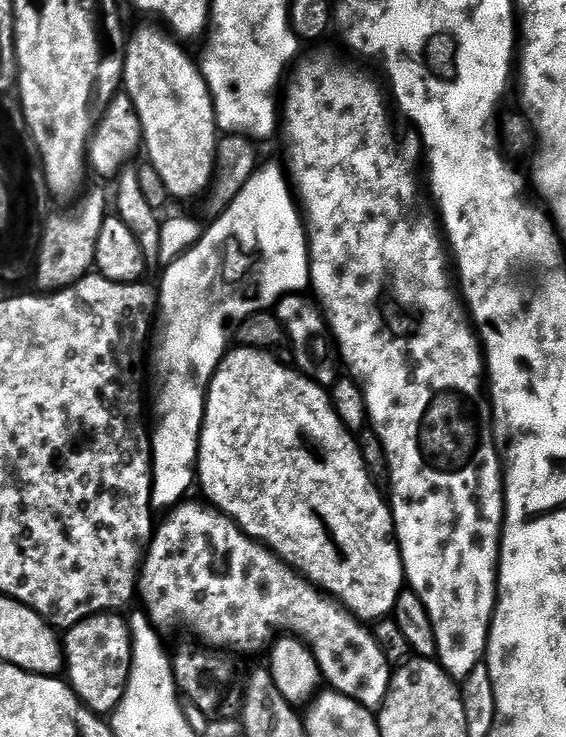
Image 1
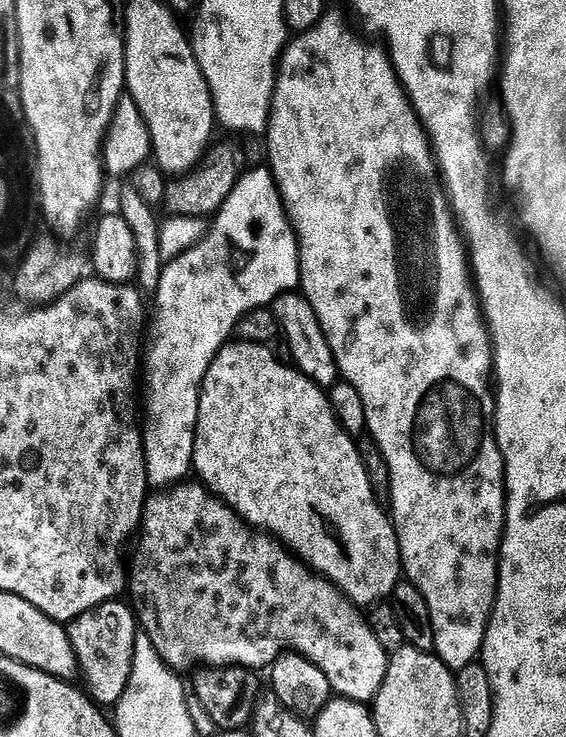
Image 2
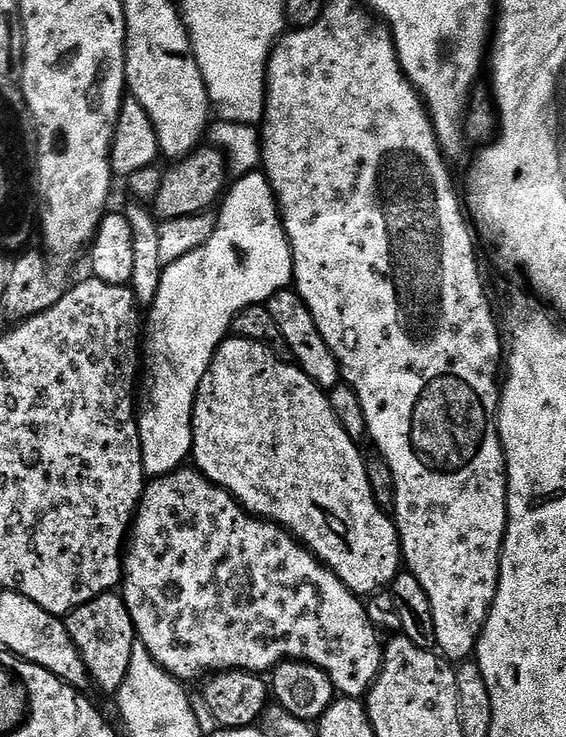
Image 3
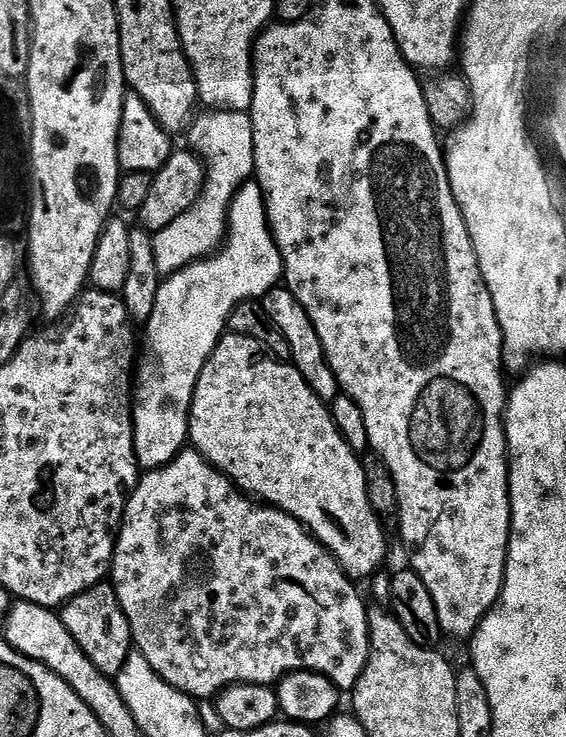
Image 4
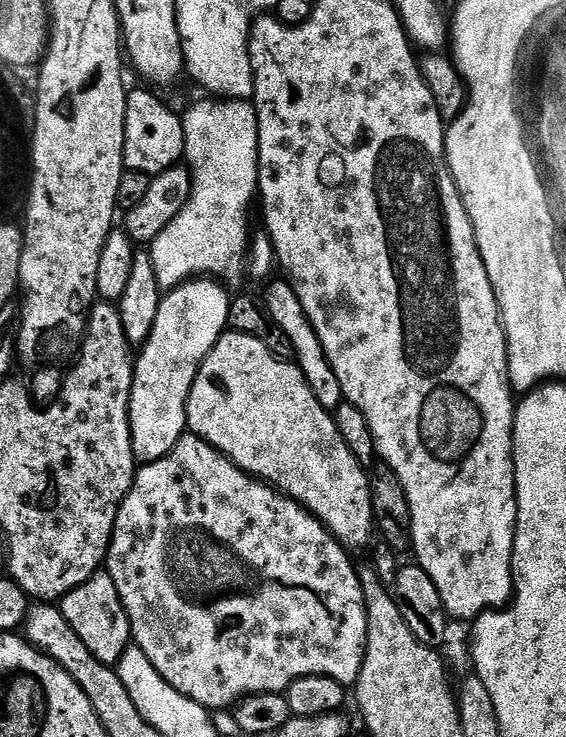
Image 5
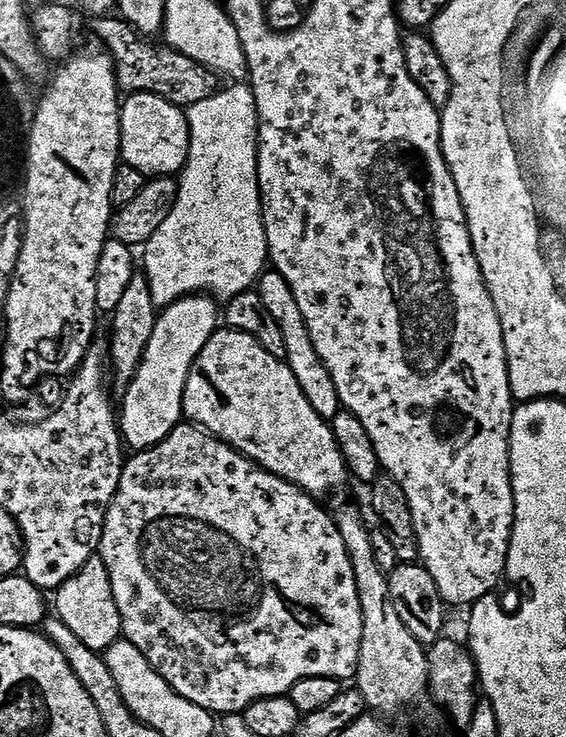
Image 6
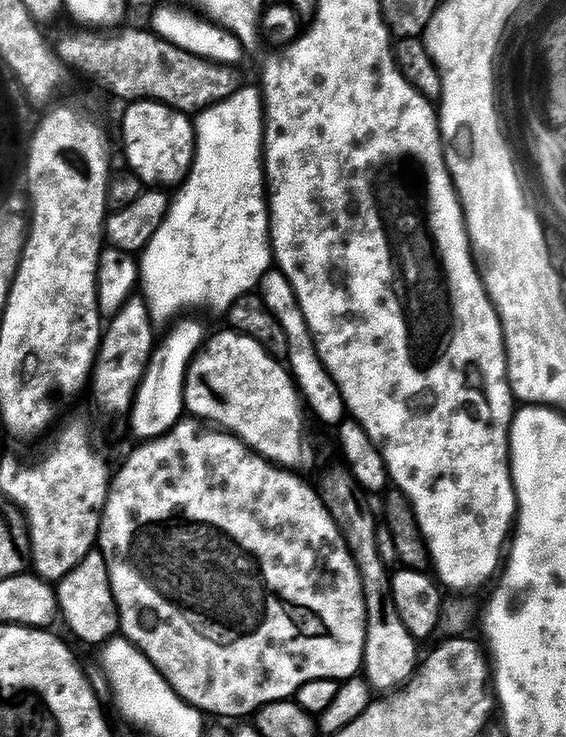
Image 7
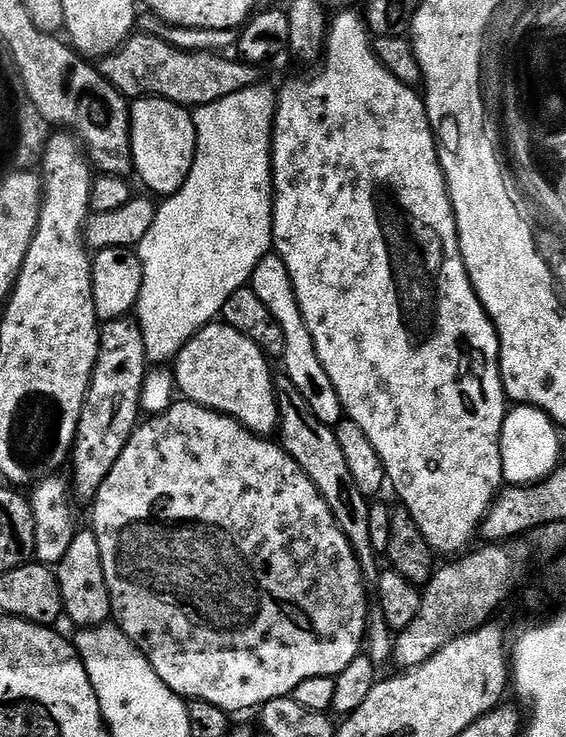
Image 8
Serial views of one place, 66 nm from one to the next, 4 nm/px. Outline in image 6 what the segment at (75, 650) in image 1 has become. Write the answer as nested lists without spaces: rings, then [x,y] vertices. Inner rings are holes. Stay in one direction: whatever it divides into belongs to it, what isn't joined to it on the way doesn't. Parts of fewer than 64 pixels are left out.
[[[99,554],[90,557],[78,574],[55,589],[54,596],[55,615],[66,626],[70,626],[70,631],[82,641],[82,646],[90,646],[90,650],[103,654],[121,639],[124,627],[118,614],[118,602],[114,602],[114,586],[110,586],[110,570],[106,570],[106,562]]]

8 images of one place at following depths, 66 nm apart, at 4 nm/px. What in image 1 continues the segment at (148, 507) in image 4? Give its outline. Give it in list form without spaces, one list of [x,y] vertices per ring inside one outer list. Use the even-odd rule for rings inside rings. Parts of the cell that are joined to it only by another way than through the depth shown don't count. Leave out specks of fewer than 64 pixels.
[[[181,502],[171,509],[171,512],[164,525],[155,529],[152,543],[146,549],[146,555],[142,561],[140,570],[140,578],[138,581],[138,598],[144,604],[143,607],[147,612],[152,625],[157,630],[165,630],[164,628],[176,628],[179,624],[186,624],[194,629],[202,639],[206,640],[207,645],[228,650],[230,648],[241,648],[244,652],[252,652],[255,648],[260,648],[271,645],[274,637],[277,634],[288,631],[289,633],[298,635],[305,640],[305,643],[311,648],[312,653],[316,655],[316,661],[320,667],[323,679],[326,681],[327,687],[333,692],[341,692],[350,698],[354,698],[363,706],[363,708],[371,708],[373,710],[380,710],[384,707],[384,700],[388,697],[388,691],[392,685],[392,673],[394,671],[393,665],[389,664],[386,654],[378,646],[375,635],[371,631],[368,632],[363,623],[357,620],[343,604],[332,599],[331,596],[320,591],[316,585],[311,584],[305,576],[301,576],[295,568],[291,568],[285,560],[281,560],[275,552],[265,548],[259,540],[253,540],[251,536],[240,529],[236,525],[235,520],[231,520],[225,512],[219,511],[207,503],[199,502],[200,504],[188,504],[189,502]]]

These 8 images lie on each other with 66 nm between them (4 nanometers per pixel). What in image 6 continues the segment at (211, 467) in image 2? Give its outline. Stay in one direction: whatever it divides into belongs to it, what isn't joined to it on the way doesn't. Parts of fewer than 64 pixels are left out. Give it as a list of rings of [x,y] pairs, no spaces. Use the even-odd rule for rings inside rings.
[[[231,330],[212,333],[186,378],[184,416],[205,432],[211,432],[244,456],[255,460],[266,471],[297,484],[309,496],[324,498],[327,492],[342,487],[344,479],[349,479],[348,465],[344,463],[331,423],[323,420],[310,406],[287,362],[274,358],[274,354],[266,354],[266,350],[262,350],[250,334]]]

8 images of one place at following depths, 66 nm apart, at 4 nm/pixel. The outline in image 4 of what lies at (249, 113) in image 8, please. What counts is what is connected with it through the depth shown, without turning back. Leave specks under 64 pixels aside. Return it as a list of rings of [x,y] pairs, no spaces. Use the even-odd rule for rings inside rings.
[[[201,111],[191,121],[187,136],[187,147],[204,163],[205,186],[190,209],[175,218],[170,226],[153,235],[154,262],[158,262],[158,270],[164,278],[179,272],[188,264],[195,264],[197,260],[211,256],[219,249],[228,235],[228,211],[232,199],[244,184],[253,179],[256,170],[254,126],[248,112]]]

